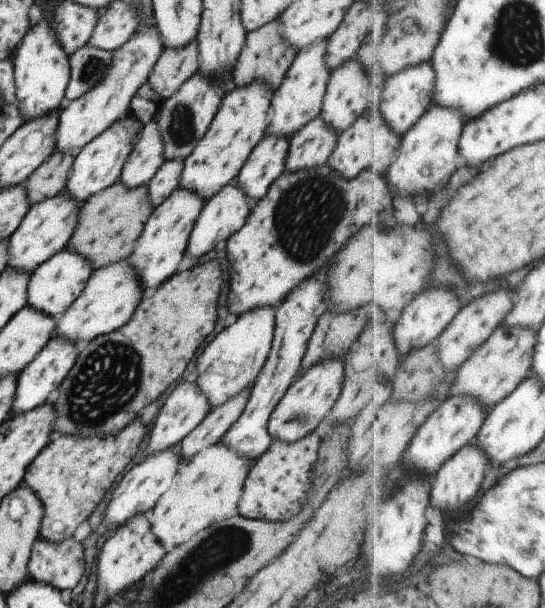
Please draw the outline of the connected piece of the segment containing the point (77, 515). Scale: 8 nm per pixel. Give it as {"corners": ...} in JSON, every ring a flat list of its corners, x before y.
{"corners":[[133,419,121,433,101,439,57,435,57,431,49,434,47,445,33,458,23,476,23,483,37,495,44,509,39,538,57,543,73,535,75,527,91,515,117,475,137,453,141,439,149,433,148,427,149,424,146,426,139,419]]}

